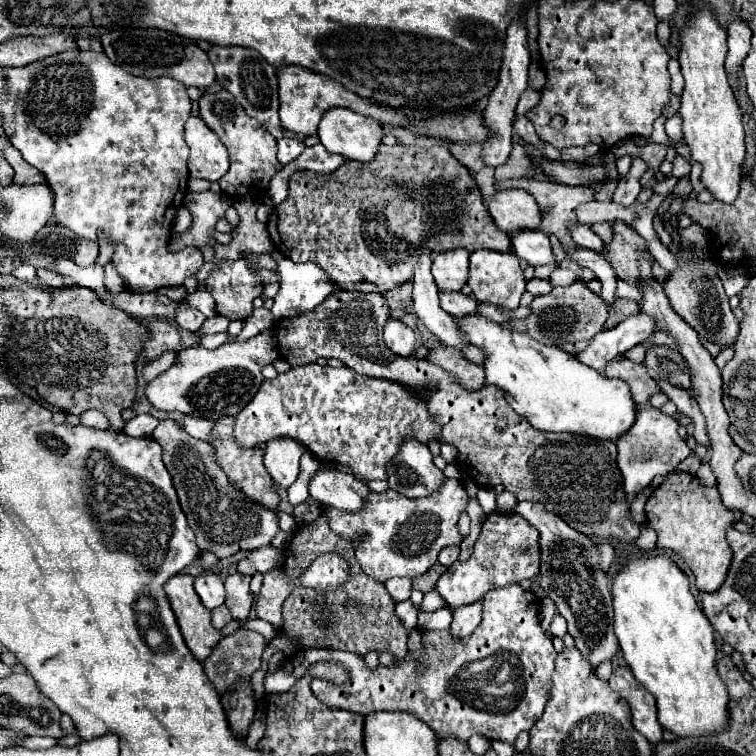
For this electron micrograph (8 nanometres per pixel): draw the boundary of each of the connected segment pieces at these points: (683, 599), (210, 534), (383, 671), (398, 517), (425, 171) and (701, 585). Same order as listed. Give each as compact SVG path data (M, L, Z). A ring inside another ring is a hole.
M638 554L620 566L612 578L614 598L614 632L618 636L626 664L636 680L656 698L660 724L676 736L700 736L702 732L718 732L726 726L728 692L716 674L714 628L700 612L696 598L690 592L688 576L678 564L664 554Z
M174 420L160 422L152 438L164 450L164 464L172 474L182 510L196 534L196 544L200 550L214 550L218 558L228 558L240 550L270 546L276 532L280 531L276 512L270 512L258 504L250 504L250 500L240 496L240 492L228 484L226 474L218 468L214 450L208 442L188 436Z
M510 584L488 592L482 622L470 640L454 640L448 630L430 630L426 632L426 640L430 640L430 668L426 668L424 674L410 664L410 656L406 656L404 662L394 662L394 668L378 666L378 670L372 672L364 660L346 652L300 650L286 658L276 674L266 674L264 688L268 694L286 692L312 664L340 662L348 672L344 684L336 686L320 678L312 680L314 696L330 708L344 708L362 716L380 710L406 712L428 724L438 736L456 736L468 742L472 734L480 734L488 740L508 742L510 746L514 746L522 730L530 730L538 722L546 698L550 698L556 650L552 638L540 628L540 600L532 590ZM440 660L446 670L436 670Z
M450 478L446 480L446 484L442 484L442 492L434 496L408 498L394 490L388 490L384 494L370 492L370 500L366 500L364 512L342 514L336 508L326 508L326 512L330 528L336 534L348 538L366 536L364 542L356 548L356 558L370 578L386 582L396 576L418 578L426 574L444 546L458 546L464 540L458 532L458 516L462 510L466 510L466 504L468 494L462 488L460 480Z
M384 146L370 164L344 162L332 174L316 174L300 170L290 176L290 188L284 202L280 202L268 220L268 232L282 256L294 262L314 262L338 282L340 290L358 292L388 292L410 280L414 272L414 252L430 248L432 252L448 252L456 248L512 252L510 238L498 232L492 216L484 208L480 190L470 172L442 146ZM384 242L398 242L404 246L382 246Z
M670 472L664 482L650 494L646 502L646 518L656 530L658 548L674 550L680 554L696 576L696 588L700 592L716 592L722 586L732 550L726 542L726 528L732 524L734 516L724 508L718 488L706 488L696 476L686 472Z

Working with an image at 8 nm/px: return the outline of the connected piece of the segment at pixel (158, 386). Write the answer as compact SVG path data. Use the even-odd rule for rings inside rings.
M264 330L248 342L226 342L216 350L202 346L184 348L166 372L146 386L146 398L158 410L178 410L212 422L224 416L236 416L258 392L264 380L260 374L262 364L272 364L274 358L278 358L278 352L270 330Z

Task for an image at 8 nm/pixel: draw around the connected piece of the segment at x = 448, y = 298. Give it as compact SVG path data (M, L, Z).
M440 292L440 306L454 318L466 318L478 314L478 304L474 298L462 292Z

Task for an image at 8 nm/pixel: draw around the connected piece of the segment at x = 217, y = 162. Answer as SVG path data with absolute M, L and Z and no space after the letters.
M192 116L186 122L186 142L190 146L190 178L214 182L220 180L224 172L228 172L228 150L200 118Z

